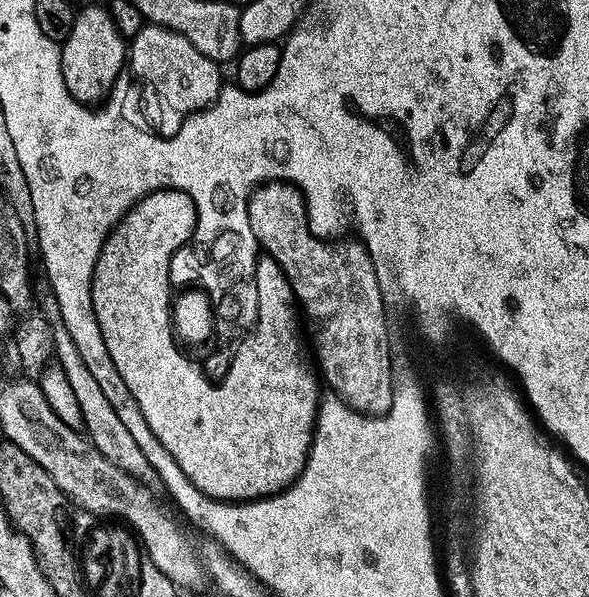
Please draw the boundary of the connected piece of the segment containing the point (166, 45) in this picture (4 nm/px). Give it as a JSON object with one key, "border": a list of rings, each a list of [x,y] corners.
{"border":[[[144,24],[141,32],[130,39],[129,66],[136,79],[144,78],[173,109],[182,112],[206,110],[221,89],[216,62],[199,52],[185,36],[164,26]]]}

